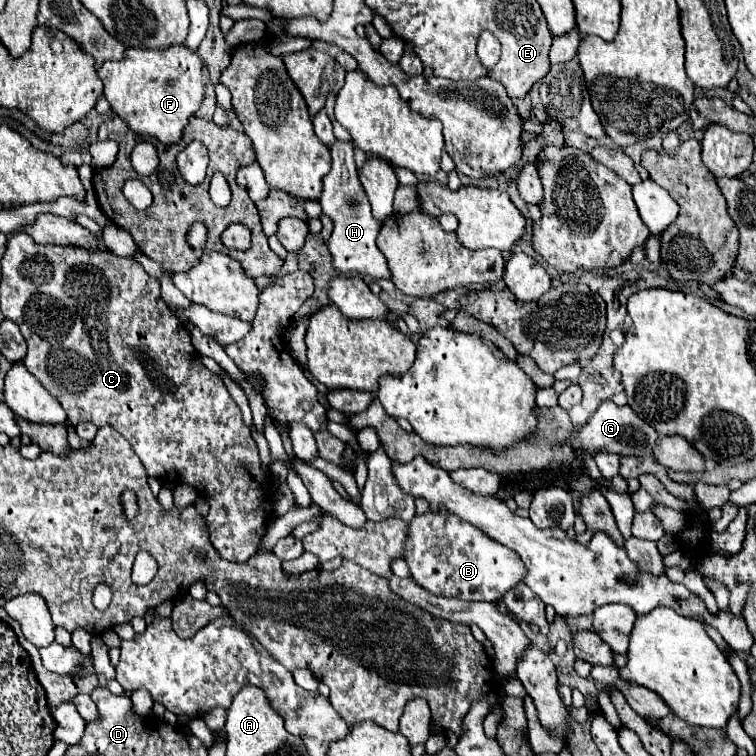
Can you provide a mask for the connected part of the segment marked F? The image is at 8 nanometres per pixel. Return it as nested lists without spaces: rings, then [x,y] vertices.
[[[172,44],[164,50],[126,48],[122,60],[106,60],[98,66],[104,82],[104,96],[112,110],[122,116],[138,134],[148,134],[164,144],[182,138],[186,120],[200,108],[204,94],[204,62],[186,44]]]

